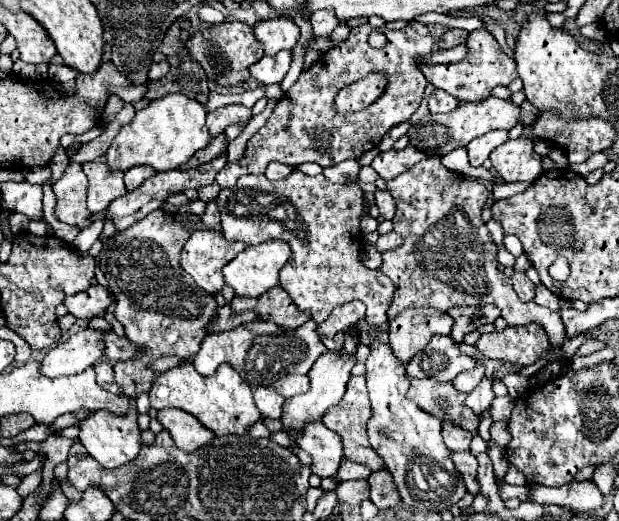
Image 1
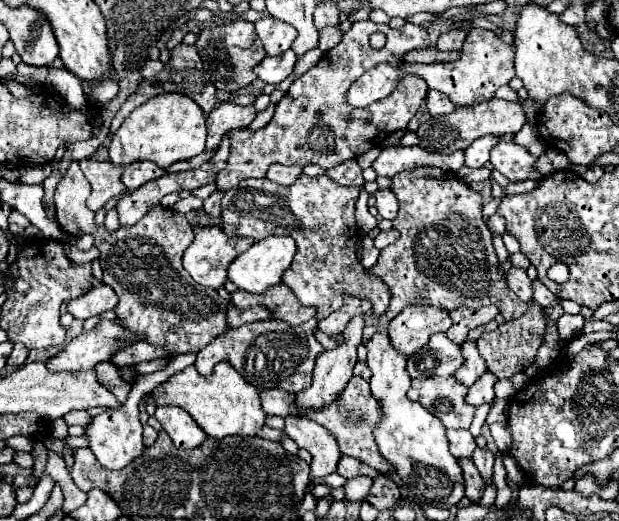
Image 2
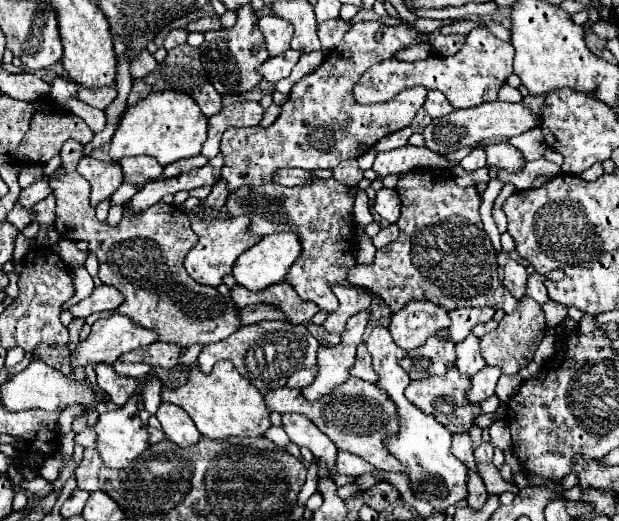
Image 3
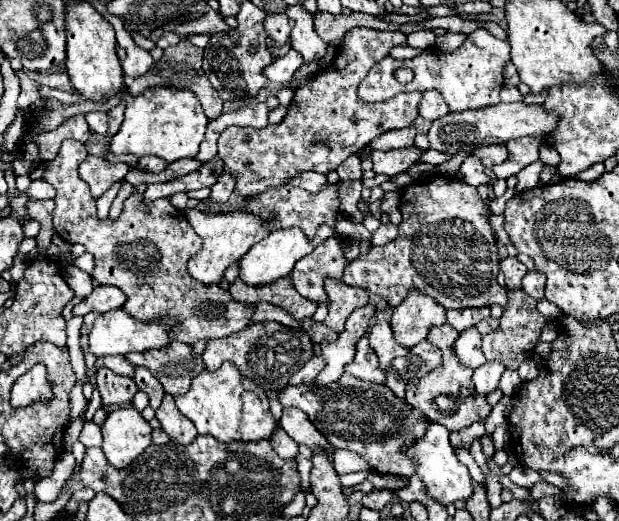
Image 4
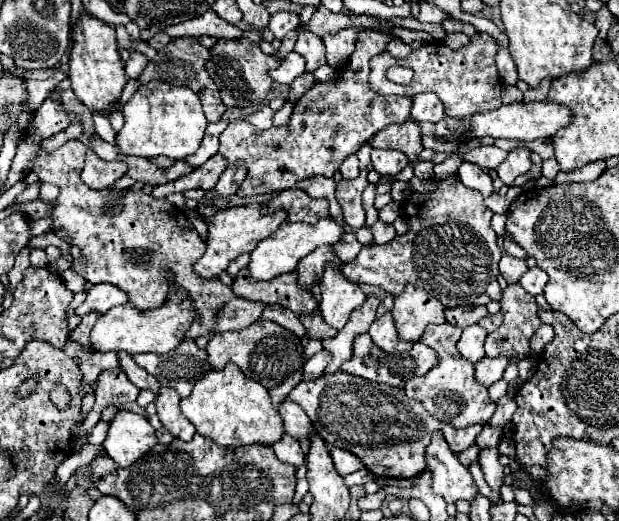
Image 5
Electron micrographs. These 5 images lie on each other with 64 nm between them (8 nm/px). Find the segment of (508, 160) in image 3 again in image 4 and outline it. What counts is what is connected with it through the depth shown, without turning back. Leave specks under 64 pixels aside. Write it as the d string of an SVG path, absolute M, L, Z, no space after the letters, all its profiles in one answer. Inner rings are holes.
M490 144L490 146L480 146L474 154L482 158L482 164L484 164L486 168L492 168L492 166L496 166L496 164L502 164L502 162L506 162L506 160L510 158L506 144Z

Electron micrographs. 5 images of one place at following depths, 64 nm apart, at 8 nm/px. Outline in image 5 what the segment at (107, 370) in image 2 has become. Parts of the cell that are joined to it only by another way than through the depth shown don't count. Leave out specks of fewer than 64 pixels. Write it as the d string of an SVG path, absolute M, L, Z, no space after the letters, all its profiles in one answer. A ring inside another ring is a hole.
M104 370L96 382L96 404L80 428L80 442L86 442L86 432L96 426L96 422L100 420L100 412L106 406L122 406L126 402L134 402L138 392L140 390L124 376L122 370Z

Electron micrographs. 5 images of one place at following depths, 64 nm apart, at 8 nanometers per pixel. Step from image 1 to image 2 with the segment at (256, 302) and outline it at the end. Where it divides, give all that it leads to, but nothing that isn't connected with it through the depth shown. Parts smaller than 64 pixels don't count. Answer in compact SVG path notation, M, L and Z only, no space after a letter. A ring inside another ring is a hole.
M276 284L270 290L266 290L264 294L256 294L256 296L236 290L232 294L232 304L242 310L252 308L252 306L264 306L272 312L272 316L276 320L282 320L288 326L300 326L316 314L316 308L302 306L296 300L296 296L286 288L286 284Z

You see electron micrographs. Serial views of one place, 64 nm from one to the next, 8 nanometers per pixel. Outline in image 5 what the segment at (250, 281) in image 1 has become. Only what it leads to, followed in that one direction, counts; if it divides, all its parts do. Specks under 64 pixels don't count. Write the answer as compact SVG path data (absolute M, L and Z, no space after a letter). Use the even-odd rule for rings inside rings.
M332 218L318 220L314 226L302 224L302 222L292 222L292 224L284 222L272 236L260 240L260 244L250 252L250 262L246 268L248 268L250 276L254 276L256 280L272 280L280 274L294 272L296 264L304 256L308 256L312 250L316 250L322 244L336 244L340 240L340 236L342 236L342 228Z

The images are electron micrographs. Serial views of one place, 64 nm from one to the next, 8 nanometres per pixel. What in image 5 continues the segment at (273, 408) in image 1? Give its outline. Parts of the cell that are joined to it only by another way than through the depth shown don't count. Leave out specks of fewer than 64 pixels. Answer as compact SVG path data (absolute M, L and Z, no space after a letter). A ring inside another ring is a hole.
M336 372L332 376L322 374L316 380L300 382L288 394L288 400L302 406L326 444L356 454L378 478L414 478L420 474L424 470L424 448L428 446L434 430L444 432L450 450L456 454L468 450L482 432L482 424L462 430L442 424L432 418L424 406L408 400L402 388L370 382L348 372Z

